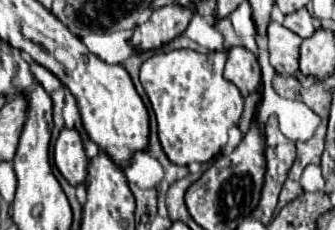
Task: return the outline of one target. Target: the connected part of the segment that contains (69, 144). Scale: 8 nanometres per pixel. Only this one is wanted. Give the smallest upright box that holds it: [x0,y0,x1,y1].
[54,129,88,185]

